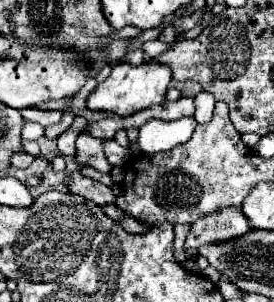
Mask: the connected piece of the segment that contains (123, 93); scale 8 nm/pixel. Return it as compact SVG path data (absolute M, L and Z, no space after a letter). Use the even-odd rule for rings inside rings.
M119 62L113 66L109 78L91 92L91 96L87 98L87 106L91 106L91 110L107 110L121 116L129 116L153 104L163 104L169 82L171 82L171 70L167 64L143 62L139 66L133 66L129 62Z

